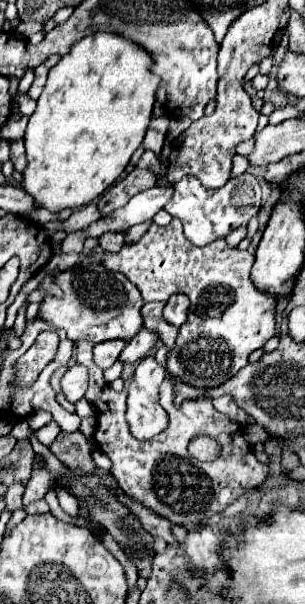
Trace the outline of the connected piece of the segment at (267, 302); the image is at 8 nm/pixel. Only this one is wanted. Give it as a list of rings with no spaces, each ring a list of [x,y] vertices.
[[[172,220],[168,226],[150,224],[148,232],[136,244],[130,244],[130,246],[124,244],[122,252],[118,254],[112,254],[106,250],[92,250],[92,252],[102,252],[106,256],[102,264],[108,266],[108,270],[116,270],[128,276],[128,280],[140,290],[144,302],[168,300],[172,294],[178,294],[178,292],[190,298],[188,320],[178,330],[176,344],[166,356],[166,374],[174,380],[190,384],[202,392],[208,388],[218,388],[226,380],[230,380],[242,366],[246,366],[248,356],[254,350],[262,348],[276,332],[276,320],[274,320],[276,298],[256,290],[256,286],[252,286],[252,280],[250,280],[250,268],[252,268],[254,256],[250,256],[248,250],[230,248],[224,238],[214,240],[208,246],[194,246],[184,236],[180,220]]]

